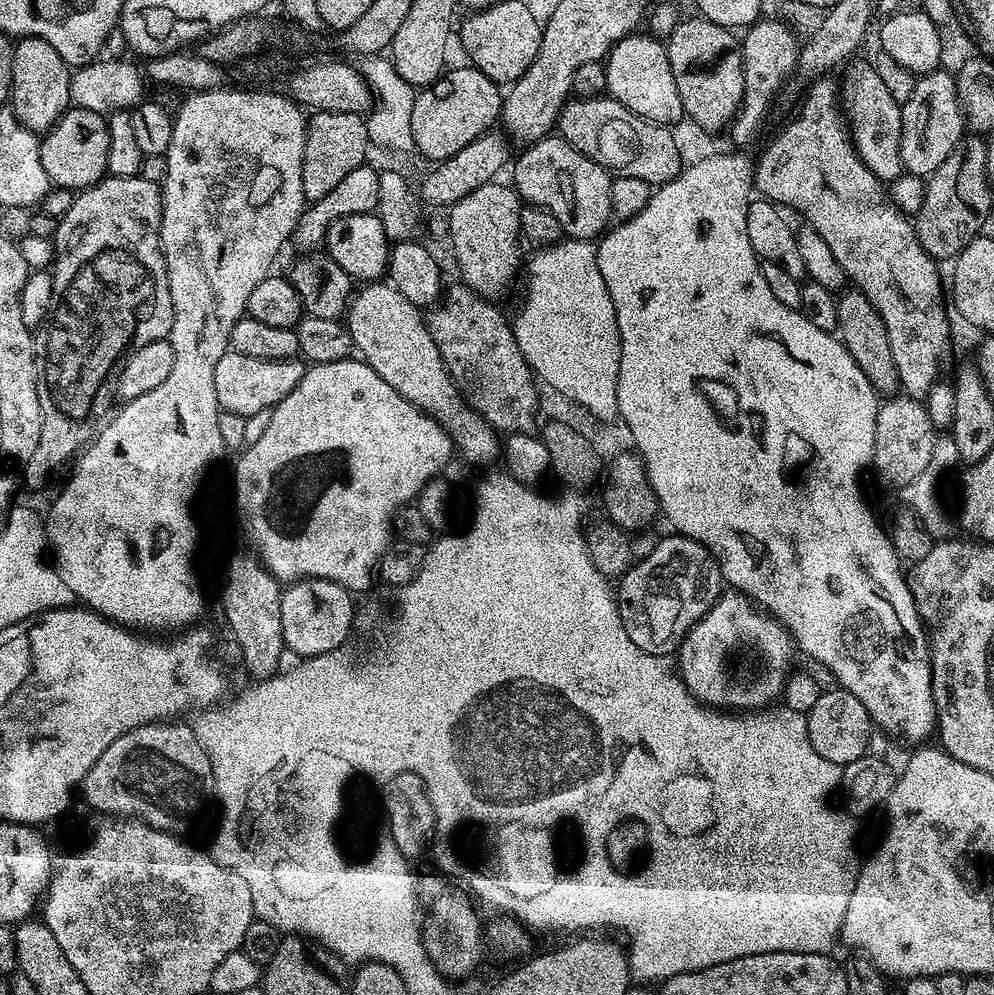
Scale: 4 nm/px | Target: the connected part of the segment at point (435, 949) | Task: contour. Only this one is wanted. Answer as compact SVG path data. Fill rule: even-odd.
M442 892L429 908L427 905L422 935L428 957L445 978L470 975L484 956L484 932L480 929L480 918L471 904L458 892Z

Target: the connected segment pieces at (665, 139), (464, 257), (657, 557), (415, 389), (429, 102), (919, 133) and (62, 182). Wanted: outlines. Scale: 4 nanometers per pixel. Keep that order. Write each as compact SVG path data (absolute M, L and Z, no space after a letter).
M609 96L566 100L556 128L561 139L614 176L638 178L649 186L659 186L672 181L684 167L667 125L644 120Z
M493 182L486 186L478 186L466 198L462 198L451 208L447 209L448 232L452 235L452 256L456 259L456 268L460 271L459 279L470 290L493 302L499 301L499 296L504 296L512 288L516 275L521 275L522 260L520 264L520 244L522 245L522 233L520 231L520 209L522 201L516 193L515 187L507 183Z
M671 535L660 538L657 546L646 558L635 561L628 571L619 577L614 588L618 614L622 618L622 626L626 626L626 634L630 634L630 642L634 642L638 650L646 650L646 654L655 656L675 653L688 631L712 609L714 602L722 594L720 566L710 554L710 550L706 550L706 546L691 540L689 536Z
M368 282L361 288L364 289L351 297L346 311L346 327L359 359L370 365L378 378L394 386L406 402L434 417L452 437L455 451L459 455L461 452L470 463L488 464L495 456L497 459L502 448L498 433L460 395L440 361L434 338L430 338L425 313L416 308L410 298L402 298L391 283Z
M463 66L464 68L456 68L445 71L433 82L427 86L421 87L416 92L416 101L414 102L414 110L410 114L410 130L412 131L412 142L415 151L421 152L426 159L431 162L439 162L450 158L454 154L458 154L458 150L462 150L462 146L470 146L470 142L474 142L474 138L478 138L481 134L489 131L493 127L492 124L501 119L502 116L502 88L501 85L495 84L490 78L486 78L486 74L482 74L474 67Z
M951 71L925 72L916 81L916 89L900 109L902 114L902 138L900 153L904 172L927 178L932 175L966 135L964 107L956 89L956 77Z
M69 107L63 118L40 141L42 170L57 189L83 190L100 183L108 170L110 130L107 119L94 110Z

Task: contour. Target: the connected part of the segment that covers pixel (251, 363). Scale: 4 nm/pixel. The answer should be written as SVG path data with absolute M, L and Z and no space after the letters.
M227 351L214 366L214 394L218 394L218 402L225 412L233 412L245 418L253 418L259 412L267 413L276 407L298 386L304 376L306 364L303 359L263 360L262 358L246 358L246 354Z

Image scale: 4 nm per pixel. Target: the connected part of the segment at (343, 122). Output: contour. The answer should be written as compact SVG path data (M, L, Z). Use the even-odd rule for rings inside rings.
M313 111L308 121L304 161L302 162L302 190L305 201L321 200L360 164L370 147L368 122L358 112Z

